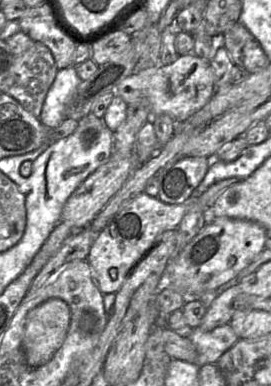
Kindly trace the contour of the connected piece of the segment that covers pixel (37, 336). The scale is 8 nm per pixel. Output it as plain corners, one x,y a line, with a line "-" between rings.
51,298
28,313
22,345
30,366
40,367
51,360
66,338
70,320
68,304
58,298

